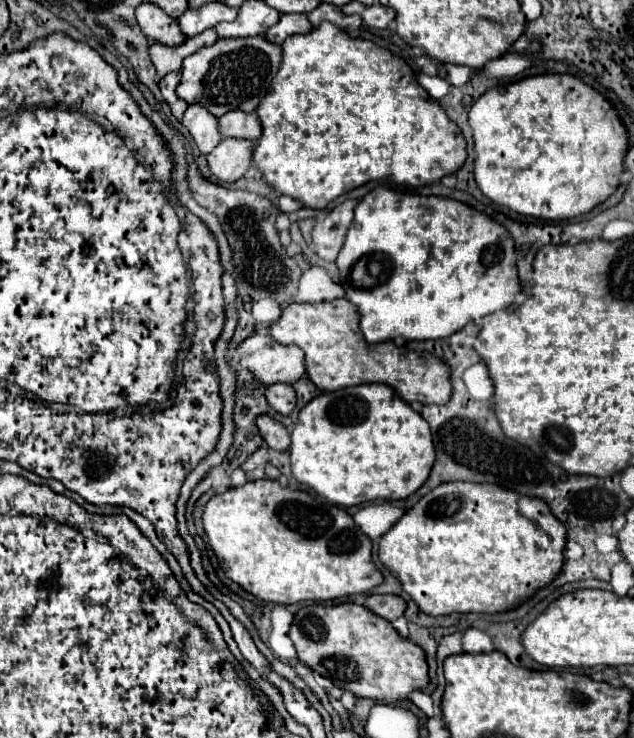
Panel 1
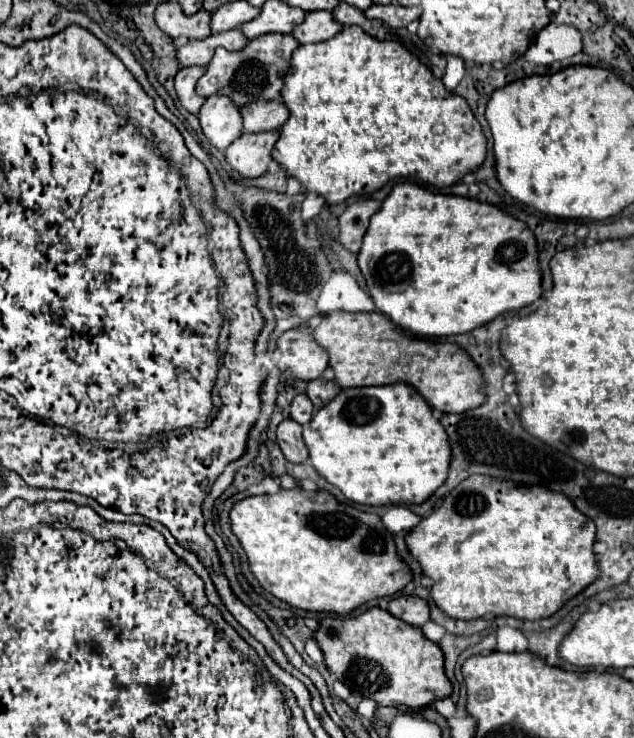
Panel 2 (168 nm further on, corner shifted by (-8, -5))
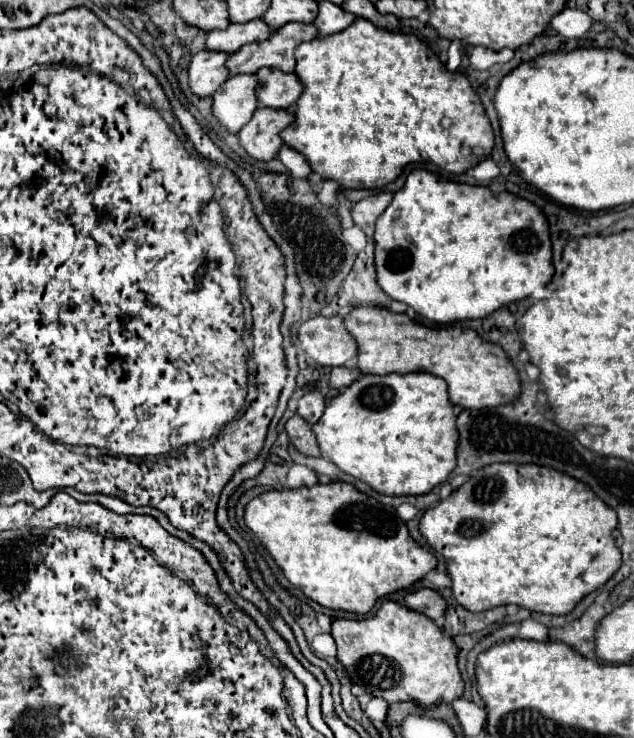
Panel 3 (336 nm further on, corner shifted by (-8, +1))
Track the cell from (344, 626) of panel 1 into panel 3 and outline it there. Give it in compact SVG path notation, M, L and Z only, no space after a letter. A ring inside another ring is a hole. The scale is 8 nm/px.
M392 600L382 602L378 612L372 614L370 618L364 618L364 620L348 620L348 618L334 620L330 634L332 634L336 648L338 648L336 658L348 674L352 674L352 670L346 666L380 666L382 668L382 670L354 670L352 682L358 684L362 690L366 690L368 694L384 698L390 704L412 700L424 708L430 708L438 702L452 702L456 698L460 698L464 692L464 682L462 682L458 666L456 666L458 648L456 648L454 640L450 636L444 636L442 630L430 618L416 614L398 602L392 602Z

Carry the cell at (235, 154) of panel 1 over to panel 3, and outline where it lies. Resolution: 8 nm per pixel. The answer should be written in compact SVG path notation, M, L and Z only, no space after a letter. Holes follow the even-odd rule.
M256 108L252 120L238 132L240 146L254 160L272 160L280 146L282 128L290 126L294 120L288 112L270 112L270 108Z

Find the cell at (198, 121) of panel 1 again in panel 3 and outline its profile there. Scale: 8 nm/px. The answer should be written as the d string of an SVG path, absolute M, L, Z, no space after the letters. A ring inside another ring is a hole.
M230 76L226 84L212 96L212 114L222 128L238 134L254 114L254 76Z

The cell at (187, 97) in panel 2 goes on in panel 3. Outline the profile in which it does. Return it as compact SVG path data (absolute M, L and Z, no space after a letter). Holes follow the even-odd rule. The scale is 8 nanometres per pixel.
M200 50L198 54L192 56L188 66L188 84L196 96L200 98L212 96L228 78L226 68L222 68L226 56L228 54L224 52L206 52L206 50Z

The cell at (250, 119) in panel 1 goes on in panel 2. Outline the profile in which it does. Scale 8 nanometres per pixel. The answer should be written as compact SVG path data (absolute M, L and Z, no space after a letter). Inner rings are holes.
M282 100L274 102L250 102L250 106L242 108L244 116L244 132L266 132L280 130L290 112L282 106Z

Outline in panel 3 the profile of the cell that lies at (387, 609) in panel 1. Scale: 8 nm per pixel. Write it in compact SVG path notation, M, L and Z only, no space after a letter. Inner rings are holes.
M420 588L416 592L406 594L404 606L414 610L414 612L420 612L420 614L432 618L432 620L436 620L436 618L440 618L444 614L446 602L438 592L430 590L430 588Z

